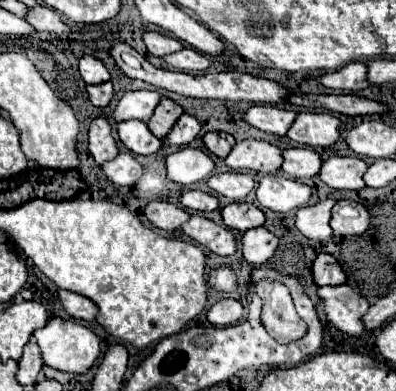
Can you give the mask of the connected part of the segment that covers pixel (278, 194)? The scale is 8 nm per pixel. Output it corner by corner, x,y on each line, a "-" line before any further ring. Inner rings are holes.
266,175
256,189
256,199
260,207
278,213
306,207
310,197
312,197
312,189
308,185
284,175

